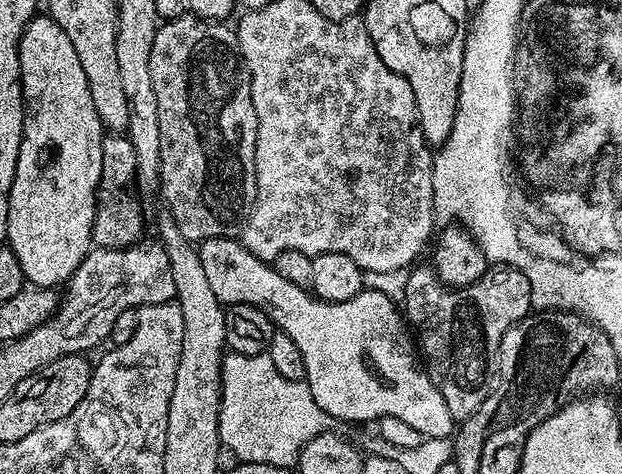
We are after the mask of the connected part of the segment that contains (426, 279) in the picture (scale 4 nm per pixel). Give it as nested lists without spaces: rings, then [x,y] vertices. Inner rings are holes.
[[[493,264],[482,275],[482,279],[470,283],[465,289],[449,289],[438,279],[435,268],[427,268],[413,268],[408,273],[402,298],[402,312],[413,330],[421,328],[418,349],[422,354],[422,364],[428,370],[428,378],[432,380],[434,387],[442,391],[442,399],[446,399],[450,415],[459,423],[474,415],[488,397],[490,378],[498,361],[502,335],[511,325],[529,316],[532,309],[530,279],[526,279],[526,275],[522,275],[522,271],[512,265]]]

